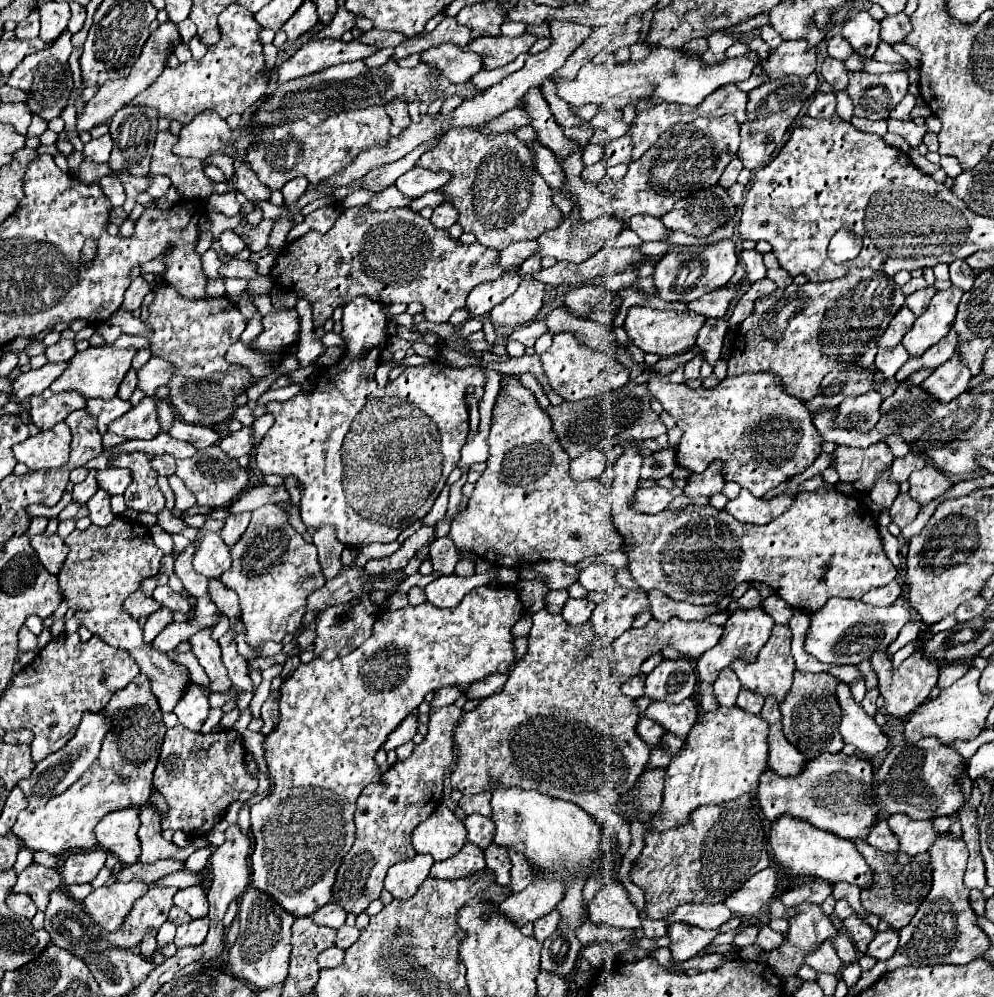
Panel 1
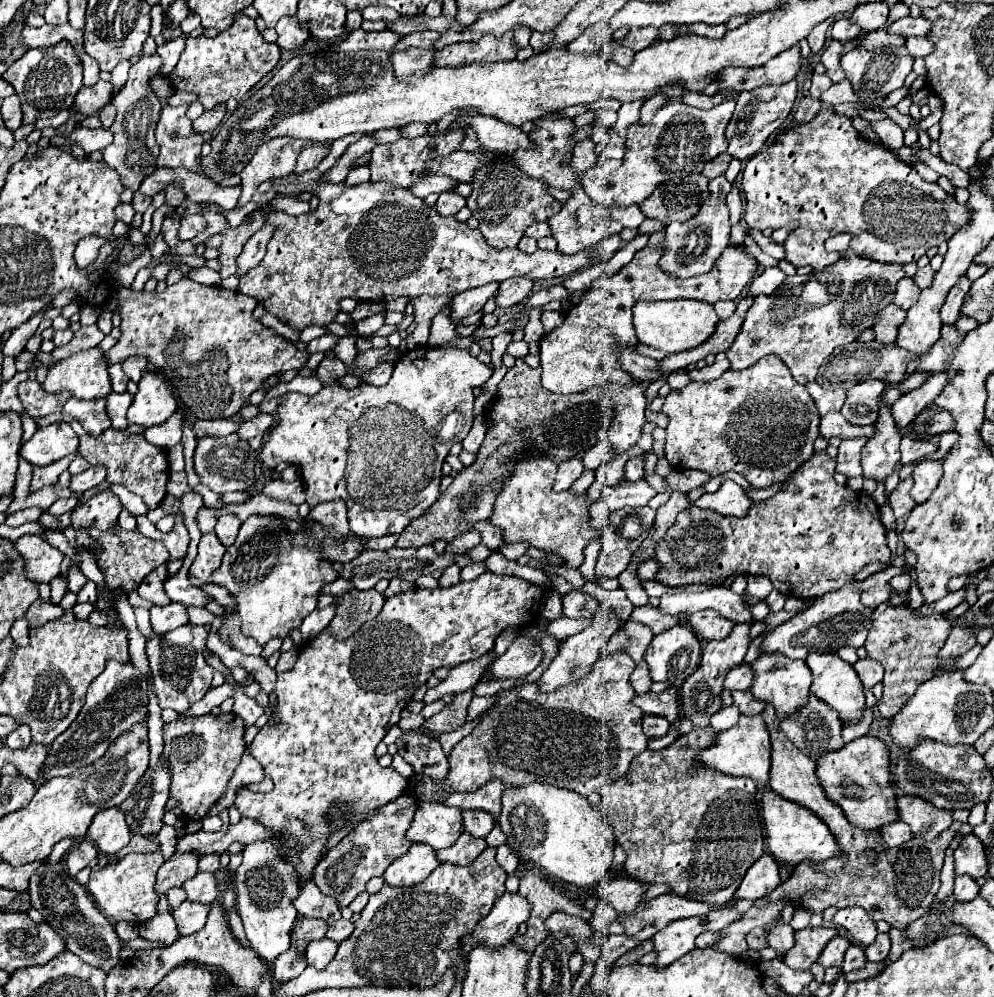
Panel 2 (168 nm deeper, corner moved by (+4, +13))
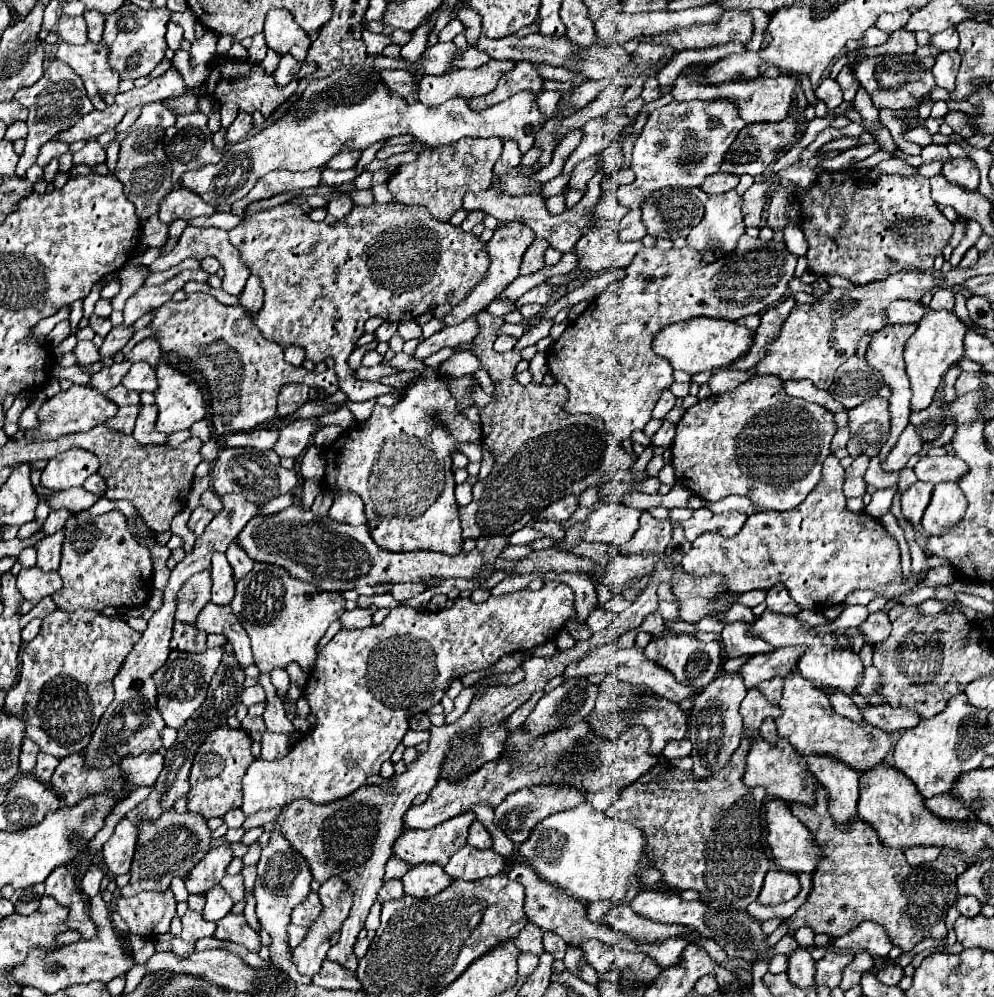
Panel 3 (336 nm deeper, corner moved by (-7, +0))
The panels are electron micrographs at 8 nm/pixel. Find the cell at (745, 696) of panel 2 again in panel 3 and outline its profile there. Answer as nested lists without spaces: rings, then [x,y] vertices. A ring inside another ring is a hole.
[[[767,718],[761,724],[761,738],[765,738],[769,744],[777,744],[777,728],[775,728],[775,720]]]

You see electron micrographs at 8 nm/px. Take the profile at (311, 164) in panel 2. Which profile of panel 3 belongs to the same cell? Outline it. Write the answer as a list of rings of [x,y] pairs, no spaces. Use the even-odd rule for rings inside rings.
[[[341,150],[331,162],[327,162],[325,166],[327,168],[333,168],[333,170],[345,170],[345,168],[355,168],[355,164],[359,162],[361,158],[361,150]]]

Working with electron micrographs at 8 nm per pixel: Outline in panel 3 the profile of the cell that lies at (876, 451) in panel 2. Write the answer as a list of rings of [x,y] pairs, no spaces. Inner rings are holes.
[[[905,324],[905,326],[883,326],[879,332],[873,334],[869,346],[867,346],[867,354],[865,354],[865,362],[881,372],[883,376],[883,382],[889,386],[891,390],[891,396],[889,396],[889,414],[891,414],[891,434],[889,434],[889,440],[885,442],[885,446],[881,448],[881,454],[879,454],[879,460],[885,460],[885,454],[889,454],[889,450],[895,446],[897,438],[901,436],[901,432],[907,428],[907,422],[909,422],[909,414],[911,414],[911,408],[909,408],[909,402],[911,402],[911,390],[909,390],[909,378],[905,374],[905,362],[903,362],[903,350],[905,350],[905,344],[909,340],[909,336],[917,330],[917,324]]]

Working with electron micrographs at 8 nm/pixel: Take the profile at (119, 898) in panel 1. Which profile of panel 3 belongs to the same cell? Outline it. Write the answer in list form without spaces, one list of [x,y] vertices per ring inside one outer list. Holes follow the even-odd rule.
[[[171,890],[165,894],[139,892],[131,898],[117,898],[117,912],[125,920],[129,932],[143,938],[155,938],[169,932],[171,920],[175,916],[175,906],[177,902]]]

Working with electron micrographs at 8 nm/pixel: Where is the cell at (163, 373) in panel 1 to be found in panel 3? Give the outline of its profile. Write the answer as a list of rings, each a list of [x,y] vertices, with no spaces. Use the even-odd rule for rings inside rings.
[[[137,362],[129,368],[121,384],[135,392],[155,392],[157,390],[155,370],[147,362]]]

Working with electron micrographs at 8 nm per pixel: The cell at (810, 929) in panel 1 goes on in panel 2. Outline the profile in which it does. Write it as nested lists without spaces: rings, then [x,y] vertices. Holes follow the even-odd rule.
[[[806,927],[796,931],[794,947],[782,957],[784,963],[792,969],[810,969],[810,965],[818,959],[818,953],[824,949],[826,941],[836,935],[834,927]]]

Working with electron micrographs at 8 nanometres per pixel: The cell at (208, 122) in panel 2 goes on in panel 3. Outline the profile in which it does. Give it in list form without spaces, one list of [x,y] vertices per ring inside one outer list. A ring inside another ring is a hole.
[[[241,112],[241,114],[235,118],[235,122],[227,128],[227,142],[239,142],[239,140],[247,138],[247,134],[251,132],[251,128],[253,128],[253,118],[251,118],[251,114]]]

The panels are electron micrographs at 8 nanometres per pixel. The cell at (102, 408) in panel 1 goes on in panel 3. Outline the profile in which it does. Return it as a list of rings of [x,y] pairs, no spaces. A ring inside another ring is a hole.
[[[141,406],[141,414],[137,416],[137,426],[133,430],[133,438],[145,444],[165,444],[169,434],[163,434],[155,428],[157,422],[157,406]]]

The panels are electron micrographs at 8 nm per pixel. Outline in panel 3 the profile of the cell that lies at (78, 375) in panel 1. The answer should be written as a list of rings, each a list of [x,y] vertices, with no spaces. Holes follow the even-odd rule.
[[[73,384],[71,390],[67,392],[59,392],[57,396],[53,396],[51,400],[47,400],[39,412],[39,424],[31,430],[25,430],[25,438],[33,440],[33,438],[41,438],[41,440],[53,440],[65,434],[77,434],[77,432],[87,432],[99,424],[105,424],[109,418],[113,418],[117,414],[117,406],[113,406],[113,402],[109,402],[103,394],[93,392],[89,386],[77,386]]]

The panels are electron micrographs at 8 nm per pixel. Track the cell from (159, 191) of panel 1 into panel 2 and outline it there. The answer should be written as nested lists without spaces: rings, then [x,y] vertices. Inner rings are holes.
[[[169,184],[165,188],[166,203],[176,209],[184,201],[185,194],[177,185]]]

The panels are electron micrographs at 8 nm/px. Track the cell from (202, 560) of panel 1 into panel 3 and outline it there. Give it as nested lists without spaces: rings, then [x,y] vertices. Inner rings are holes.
[[[215,552],[213,560],[211,560],[211,574],[213,574],[213,604],[229,604],[235,596],[235,580],[233,580],[233,572],[231,566],[225,558],[225,554]]]

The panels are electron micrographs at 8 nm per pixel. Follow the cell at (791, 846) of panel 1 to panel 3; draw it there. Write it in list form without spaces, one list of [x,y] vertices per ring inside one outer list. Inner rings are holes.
[[[769,800],[765,804],[765,818],[767,818],[767,844],[771,848],[771,854],[777,862],[777,866],[785,872],[791,874],[801,874],[801,872],[813,872],[817,868],[819,856],[821,856],[821,848],[811,842],[811,834],[809,830],[801,824],[799,818],[795,818],[789,810],[789,804],[785,800]]]

